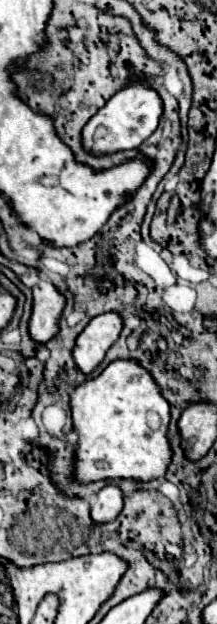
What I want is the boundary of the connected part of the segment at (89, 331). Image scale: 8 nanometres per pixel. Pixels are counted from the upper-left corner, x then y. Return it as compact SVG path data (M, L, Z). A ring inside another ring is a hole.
M105 312L95 316L79 334L73 348L75 364L81 372L93 372L105 358L107 350L117 342L123 328L123 316L119 312Z

